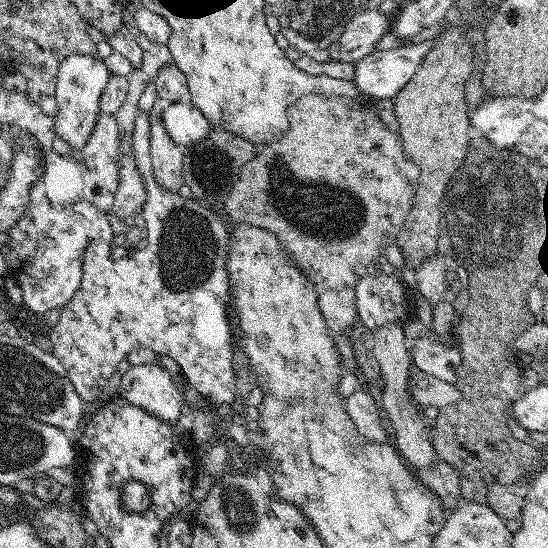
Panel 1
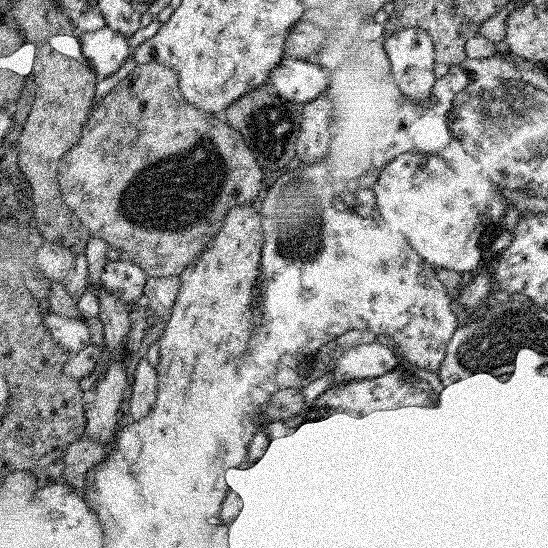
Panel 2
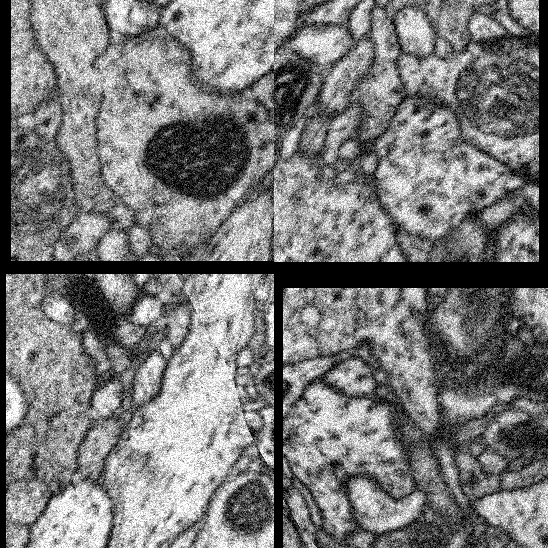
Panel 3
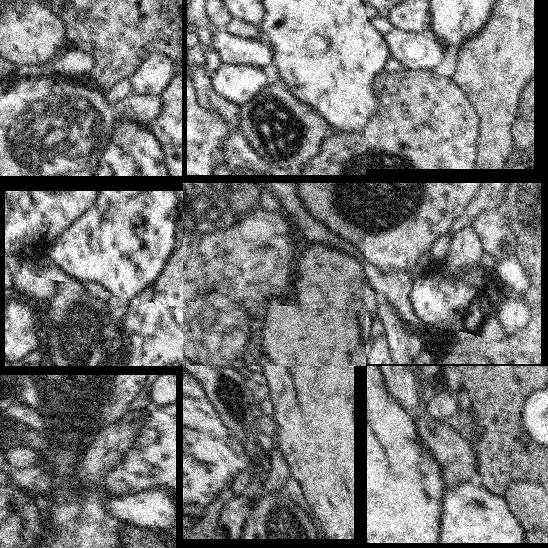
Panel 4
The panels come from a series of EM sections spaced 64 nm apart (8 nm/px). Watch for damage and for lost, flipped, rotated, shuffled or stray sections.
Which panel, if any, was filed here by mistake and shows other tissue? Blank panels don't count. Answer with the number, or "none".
none

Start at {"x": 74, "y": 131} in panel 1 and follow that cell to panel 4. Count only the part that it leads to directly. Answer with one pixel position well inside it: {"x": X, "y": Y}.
{"x": 152, "y": 75}

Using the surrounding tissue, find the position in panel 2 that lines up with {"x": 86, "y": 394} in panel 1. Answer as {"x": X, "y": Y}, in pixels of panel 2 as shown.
{"x": 429, "y": 362}

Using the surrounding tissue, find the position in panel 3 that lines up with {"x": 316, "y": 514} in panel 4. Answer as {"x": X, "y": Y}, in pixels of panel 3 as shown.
{"x": 217, "y": 486}

